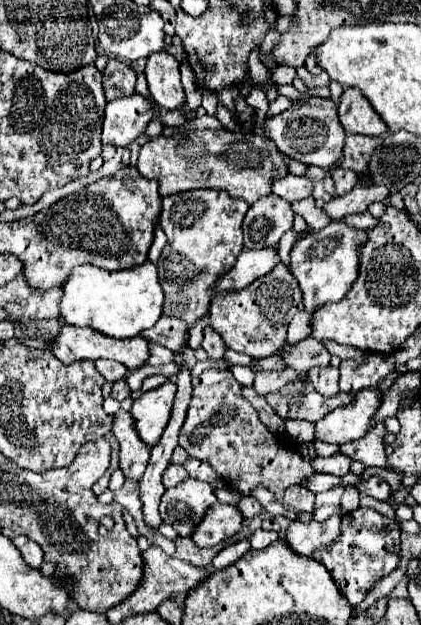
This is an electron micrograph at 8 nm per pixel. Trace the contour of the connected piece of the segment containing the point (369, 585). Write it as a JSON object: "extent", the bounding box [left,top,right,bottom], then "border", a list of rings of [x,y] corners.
{"extent":[312,508,400,606],"border":[[[356,508],[342,516],[342,534],[340,538],[324,548],[316,550],[312,554],[314,560],[322,562],[328,572],[332,574],[334,582],[342,590],[342,594],[348,598],[352,606],[360,604],[366,594],[374,588],[374,584],[388,576],[400,562],[400,526],[388,518],[378,514],[372,508]]]}

